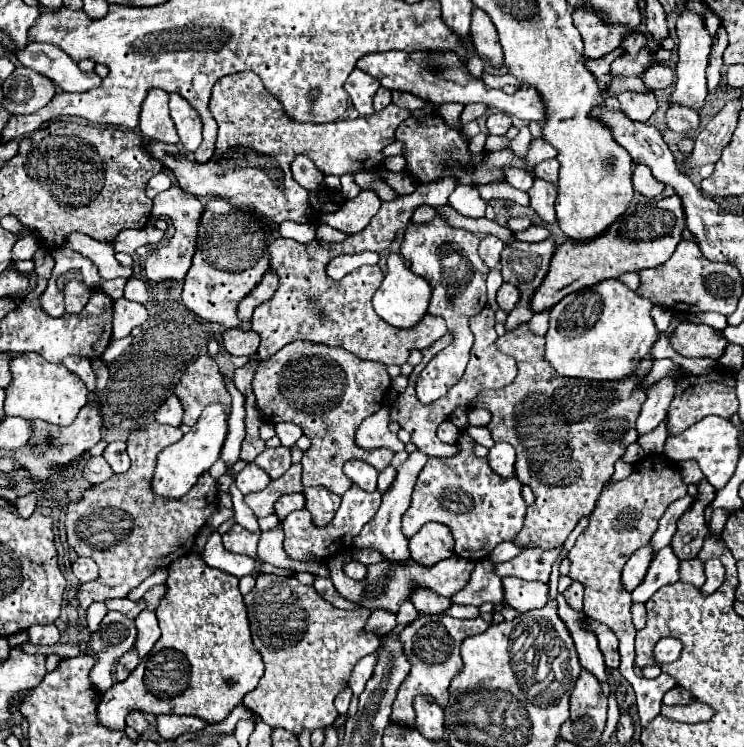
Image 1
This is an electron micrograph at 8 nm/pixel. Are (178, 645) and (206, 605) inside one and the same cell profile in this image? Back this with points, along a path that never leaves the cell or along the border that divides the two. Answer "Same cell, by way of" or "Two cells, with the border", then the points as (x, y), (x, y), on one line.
Same cell, by way of (189, 623), (199, 621)

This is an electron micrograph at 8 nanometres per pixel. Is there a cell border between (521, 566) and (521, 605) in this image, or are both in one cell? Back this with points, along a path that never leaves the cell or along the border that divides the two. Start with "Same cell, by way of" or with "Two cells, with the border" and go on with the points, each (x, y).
Two cells, with the border (502, 578), (508, 576), (515, 576), (520, 577), (524, 580), (540, 582), (543, 581), (543, 583), (548, 583)

